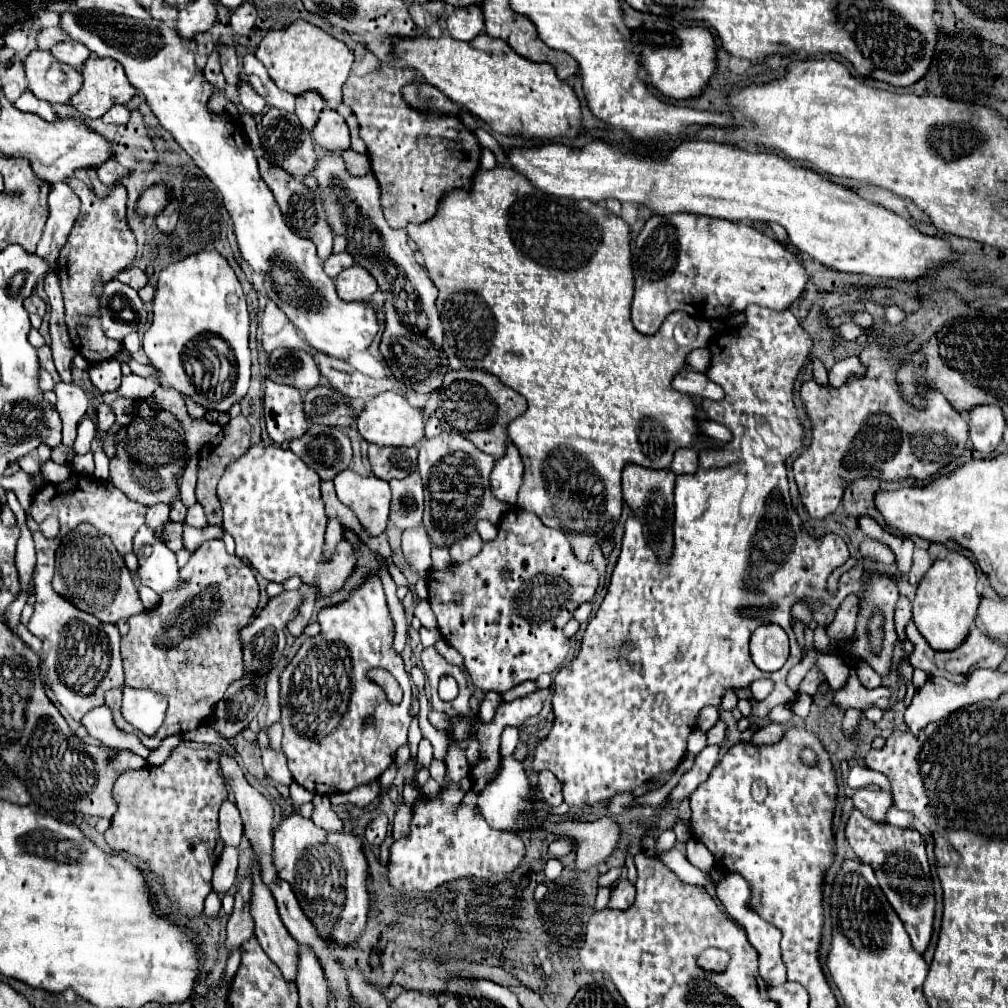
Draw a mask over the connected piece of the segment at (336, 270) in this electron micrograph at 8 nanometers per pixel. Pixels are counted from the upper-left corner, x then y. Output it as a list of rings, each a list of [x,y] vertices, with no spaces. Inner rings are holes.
[[[348,250],[340,252],[340,254],[332,254],[326,262],[324,262],[324,272],[330,276],[330,278],[336,278],[344,268],[352,266],[354,264],[354,258],[352,254],[348,254]]]

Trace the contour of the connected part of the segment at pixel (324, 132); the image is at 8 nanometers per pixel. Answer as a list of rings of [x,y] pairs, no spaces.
[[[324,108],[320,114],[318,124],[312,130],[312,138],[318,146],[326,148],[328,152],[342,152],[350,148],[350,134],[344,118],[330,108]]]

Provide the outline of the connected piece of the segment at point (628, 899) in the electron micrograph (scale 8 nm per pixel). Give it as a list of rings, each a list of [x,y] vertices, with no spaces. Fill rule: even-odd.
[[[620,878],[616,882],[616,886],[612,888],[612,894],[610,894],[610,900],[608,900],[608,908],[614,908],[614,910],[630,908],[632,902],[634,902],[634,894],[636,894],[636,888],[626,878]]]

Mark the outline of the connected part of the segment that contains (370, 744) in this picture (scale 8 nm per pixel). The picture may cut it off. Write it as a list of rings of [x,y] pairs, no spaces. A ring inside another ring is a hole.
[[[370,576],[346,602],[324,608],[318,614],[320,634],[314,640],[306,640],[296,656],[280,674],[280,698],[282,698],[282,746],[288,758],[288,768],[294,780],[314,793],[330,795],[349,792],[358,784],[366,784],[378,778],[396,758],[398,746],[408,742],[410,726],[410,698],[412,678],[404,670],[402,658],[392,650],[394,622],[386,604],[386,596],[378,576]],[[370,668],[386,668],[404,690],[404,700],[392,704],[386,692],[366,678]]]

